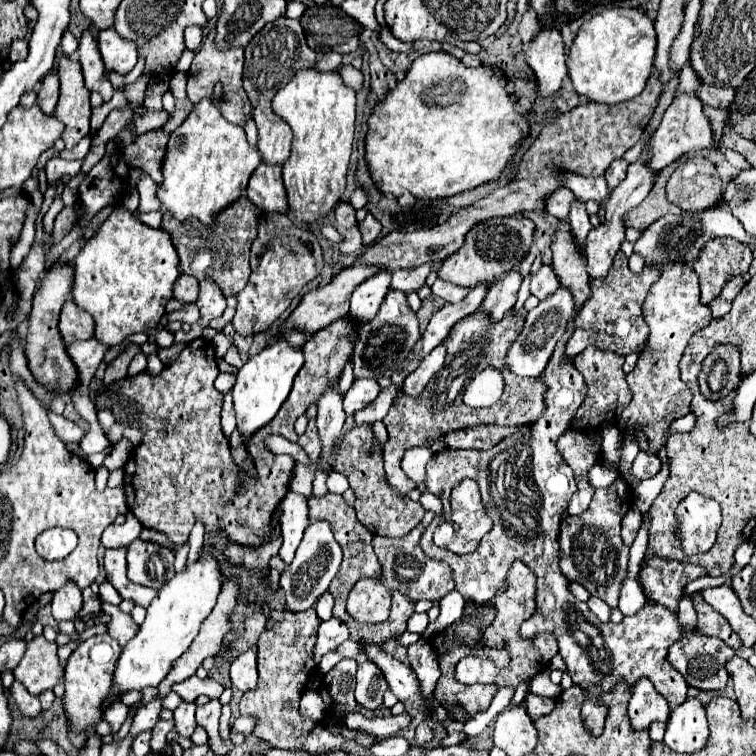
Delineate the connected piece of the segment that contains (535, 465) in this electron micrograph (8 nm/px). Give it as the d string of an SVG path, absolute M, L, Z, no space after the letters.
M572 322L568 332L560 338L548 368L544 370L544 384L548 386L544 394L546 416L536 424L530 424L530 434L516 434L504 438L490 450L452 450L446 448L432 456L426 468L426 486L432 494L440 496L445 514L451 513L450 494L462 480L472 478L480 486L482 504L488 518L494 522L492 530L482 538L478 548L470 554L454 554L446 548L438 548L432 542L432 532L443 522L436 515L432 524L424 530L420 538L420 548L428 558L446 562L452 568L456 590L476 604L488 602L506 578L506 572L514 560L522 560L530 572L536 576L536 612L520 627L520 636L532 640L542 632L556 636L560 646L560 656L574 684L588 692L588 700L582 706L582 718L586 728L596 736L602 732L606 720L606 708L600 706L598 694L614 688L618 680L634 684L638 678L646 676L658 688L658 692L668 700L670 708L676 708L688 692L684 676L668 662L668 650L686 632L696 630L696 610L690 596L680 598L678 610L672 612L666 606L646 604L638 614L626 616L620 624L600 622L586 602L580 602L570 592L570 580L562 574L558 566L558 534L560 520L566 514L572 492L576 492L576 480L572 468L562 460L556 442L572 426L572 420L582 406L588 386L580 372L576 372L572 360L564 356L564 344L572 334Z

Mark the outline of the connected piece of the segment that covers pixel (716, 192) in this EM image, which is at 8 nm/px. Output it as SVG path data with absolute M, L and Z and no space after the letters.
M694 156L672 172L666 192L668 200L674 200L682 210L702 212L720 204L724 182L712 162L702 156Z

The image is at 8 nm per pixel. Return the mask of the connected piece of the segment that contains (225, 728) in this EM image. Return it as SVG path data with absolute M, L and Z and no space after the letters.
M228 704L222 707L222 722L220 722L220 738L230 740L230 706Z

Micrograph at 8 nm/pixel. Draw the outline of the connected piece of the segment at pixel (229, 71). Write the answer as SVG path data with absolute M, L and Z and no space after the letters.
M214 30L206 36L202 42L202 48L196 52L196 58L188 70L188 98L192 104L198 104L202 98L212 98L214 96L214 86L220 82L222 84L222 96L216 98L216 108L222 112L222 116L238 126L246 126L246 122L252 118L252 104L246 96L246 90L242 86L242 66L244 66L244 50L228 50L228 52L216 52L214 40L212 40Z

